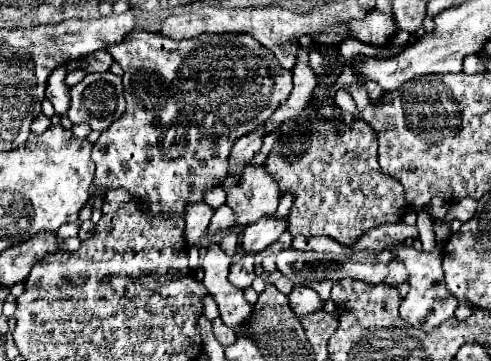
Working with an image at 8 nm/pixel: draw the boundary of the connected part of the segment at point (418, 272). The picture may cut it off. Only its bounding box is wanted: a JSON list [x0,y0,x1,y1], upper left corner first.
[390,243,458,331]

